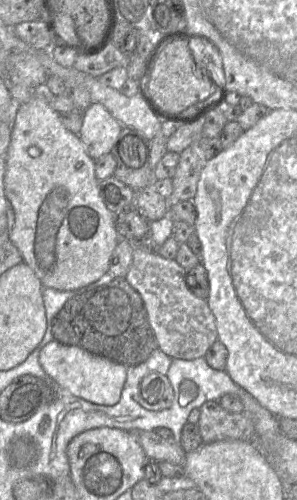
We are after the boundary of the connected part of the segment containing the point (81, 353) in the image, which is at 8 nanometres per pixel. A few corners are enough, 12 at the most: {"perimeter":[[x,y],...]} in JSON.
{"perimeter":[[50,341],[45,373],[72,395],[115,405],[127,368]]}

